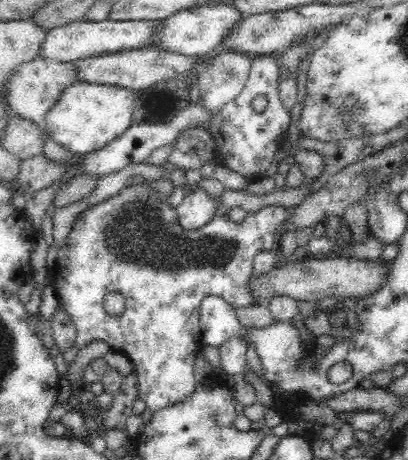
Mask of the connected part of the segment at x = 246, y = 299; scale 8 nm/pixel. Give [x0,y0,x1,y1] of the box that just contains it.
[50,183,298,414]

